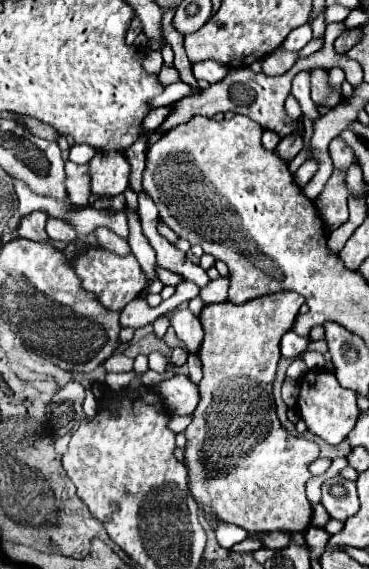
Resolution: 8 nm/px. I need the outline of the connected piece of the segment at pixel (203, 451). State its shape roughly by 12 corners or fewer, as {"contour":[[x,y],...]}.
{"contour":[[295,291],[205,305],[185,429],[205,513],[301,533],[319,445],[275,413]]}

